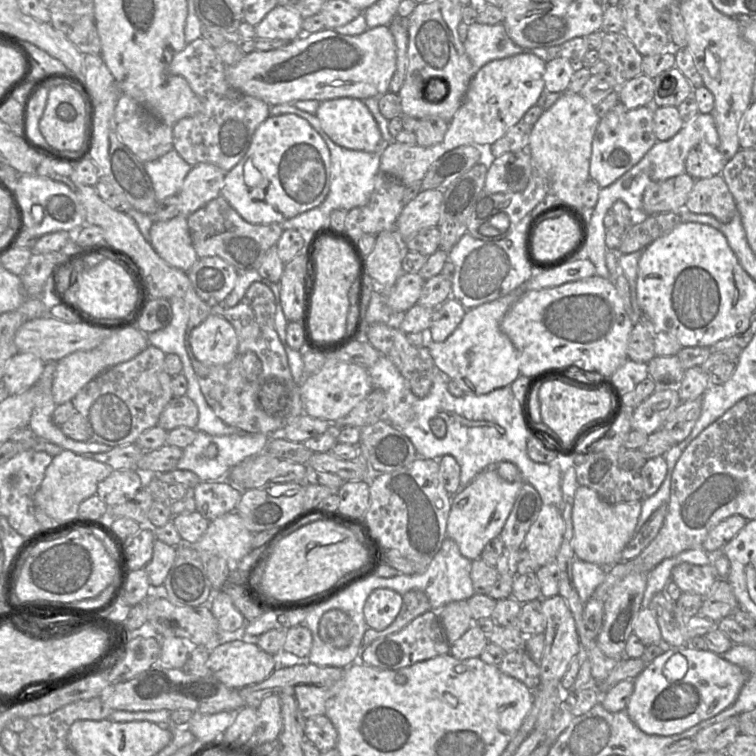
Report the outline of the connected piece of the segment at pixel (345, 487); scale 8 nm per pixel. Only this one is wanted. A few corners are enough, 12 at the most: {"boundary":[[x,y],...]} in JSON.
{"boundary":[[345,481],[337,490],[341,517],[362,521],[369,481]]}

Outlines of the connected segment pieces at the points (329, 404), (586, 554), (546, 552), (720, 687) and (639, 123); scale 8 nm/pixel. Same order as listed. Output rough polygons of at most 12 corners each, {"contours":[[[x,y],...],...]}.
{"contours":[[[338,362],[300,385],[303,412],[334,423],[373,389],[368,369]],[[579,485],[572,504],[575,557],[622,562],[641,501],[610,504]],[[543,504],[522,548],[539,567],[556,562],[561,510]],[[670,648],[625,710],[679,734],[732,705],[747,678],[707,649]],[[654,107],[600,118],[589,175],[613,184],[657,142]]]}

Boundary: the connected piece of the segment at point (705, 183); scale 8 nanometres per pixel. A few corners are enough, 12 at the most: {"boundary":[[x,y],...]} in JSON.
{"boundary":[[723,177],[695,180],[685,210],[728,223],[737,205]]}

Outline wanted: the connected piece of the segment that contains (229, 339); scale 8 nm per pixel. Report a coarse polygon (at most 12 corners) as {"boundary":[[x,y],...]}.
{"boundary":[[211,314],[192,331],[190,345],[205,366],[237,354],[232,324]]}

